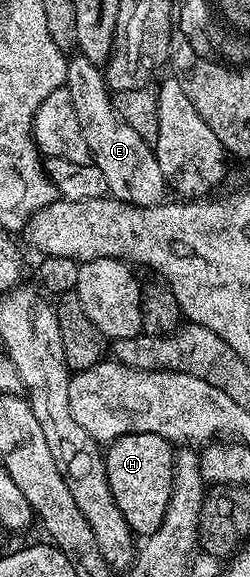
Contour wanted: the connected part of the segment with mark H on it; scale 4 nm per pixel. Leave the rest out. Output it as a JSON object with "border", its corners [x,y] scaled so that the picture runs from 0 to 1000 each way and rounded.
{"border":[[[524,749],[428,771],[416,797],[452,867],[528,922],[560,932],[616,925],[648,912],[688,854],[692,771],[632,752]]]}

